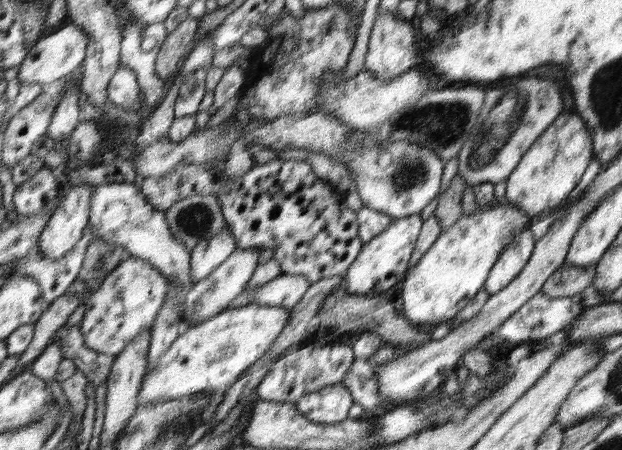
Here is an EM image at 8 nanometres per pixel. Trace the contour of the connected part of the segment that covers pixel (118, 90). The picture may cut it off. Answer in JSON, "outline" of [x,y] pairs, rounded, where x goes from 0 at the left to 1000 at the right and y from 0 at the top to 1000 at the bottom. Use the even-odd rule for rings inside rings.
{"outline":[[[193,144],[175,178],[175,191],[169,196],[169,207],[182,233],[203,247],[222,249],[227,204],[223,171],[214,151]]]}

